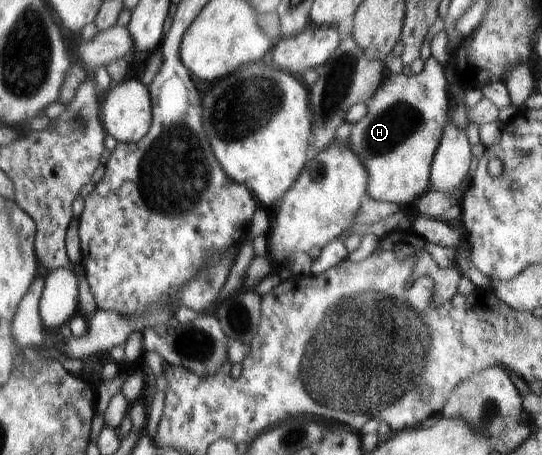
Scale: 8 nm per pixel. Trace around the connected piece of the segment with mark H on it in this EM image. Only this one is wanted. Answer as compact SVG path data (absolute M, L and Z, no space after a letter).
M429 56L421 72L391 73L367 100L367 114L353 125L347 144L369 174L371 198L409 205L430 189L431 165L451 112L450 96L443 66Z

